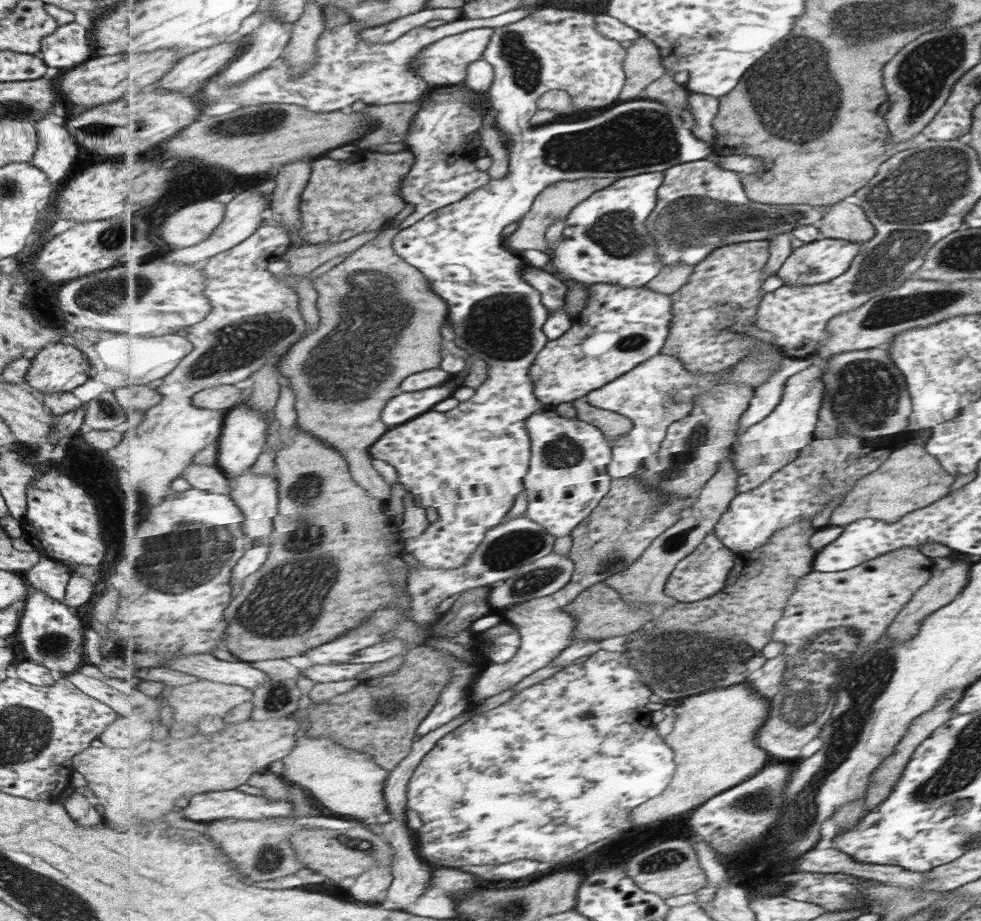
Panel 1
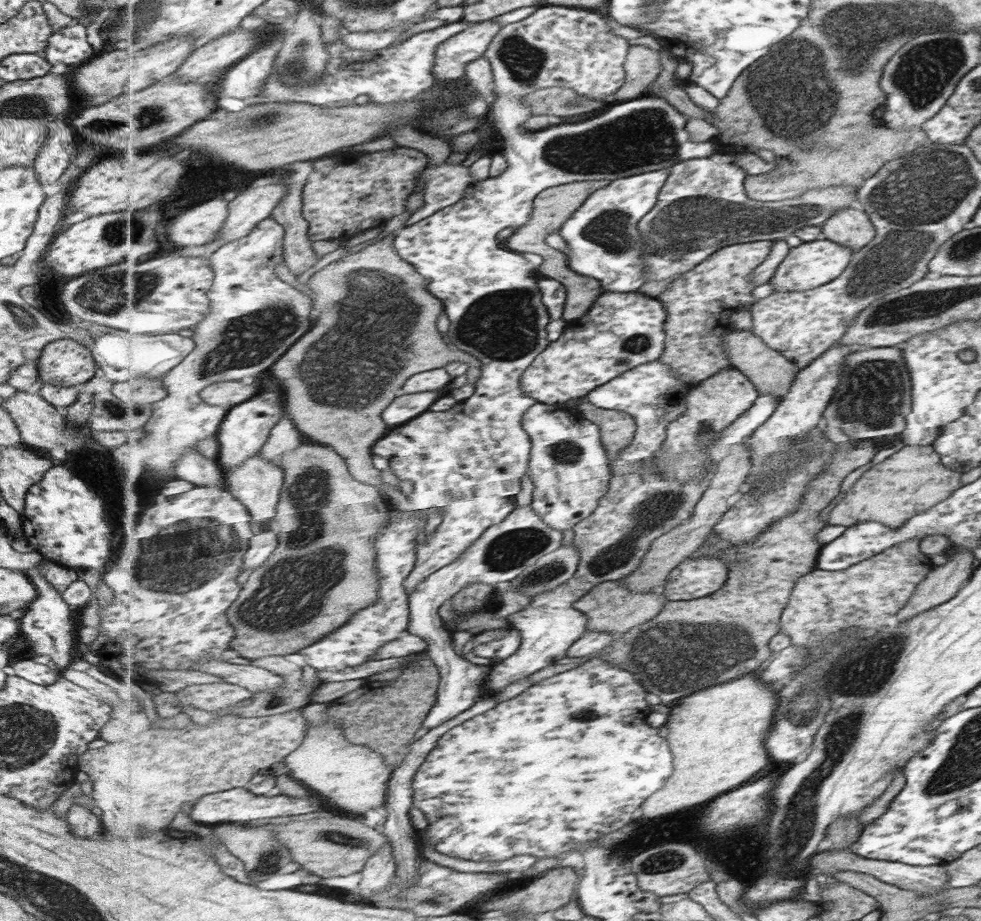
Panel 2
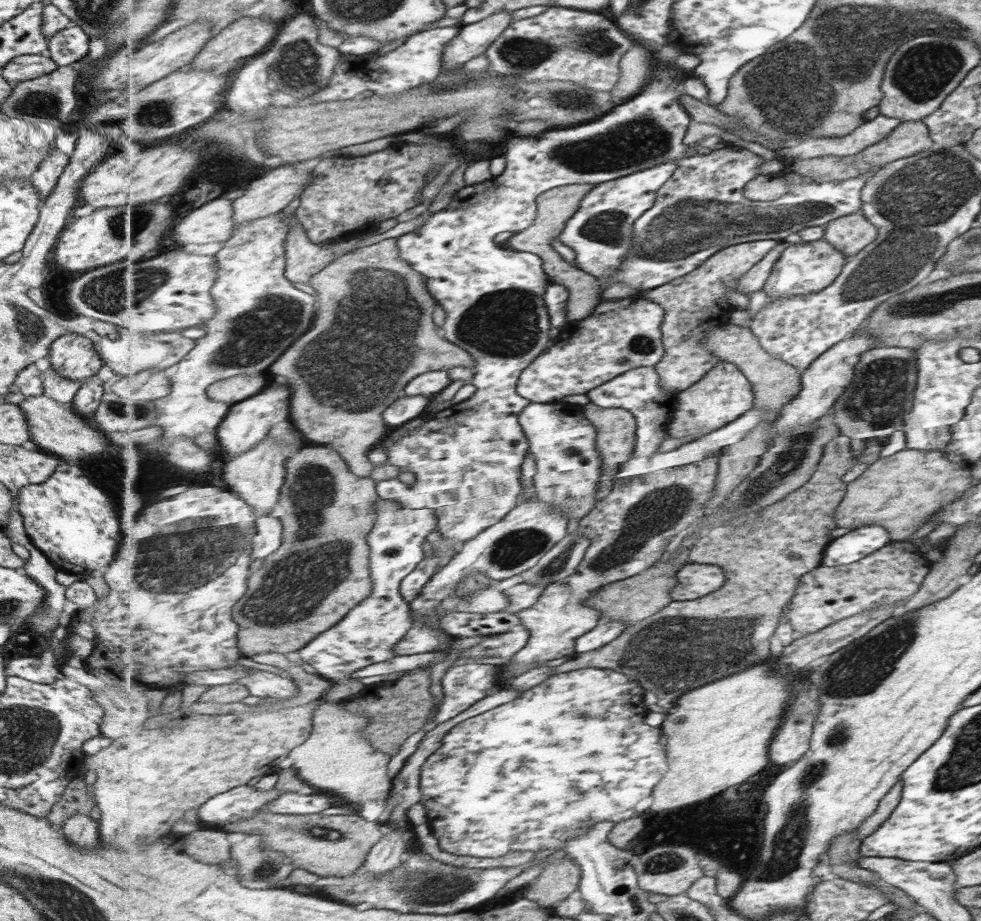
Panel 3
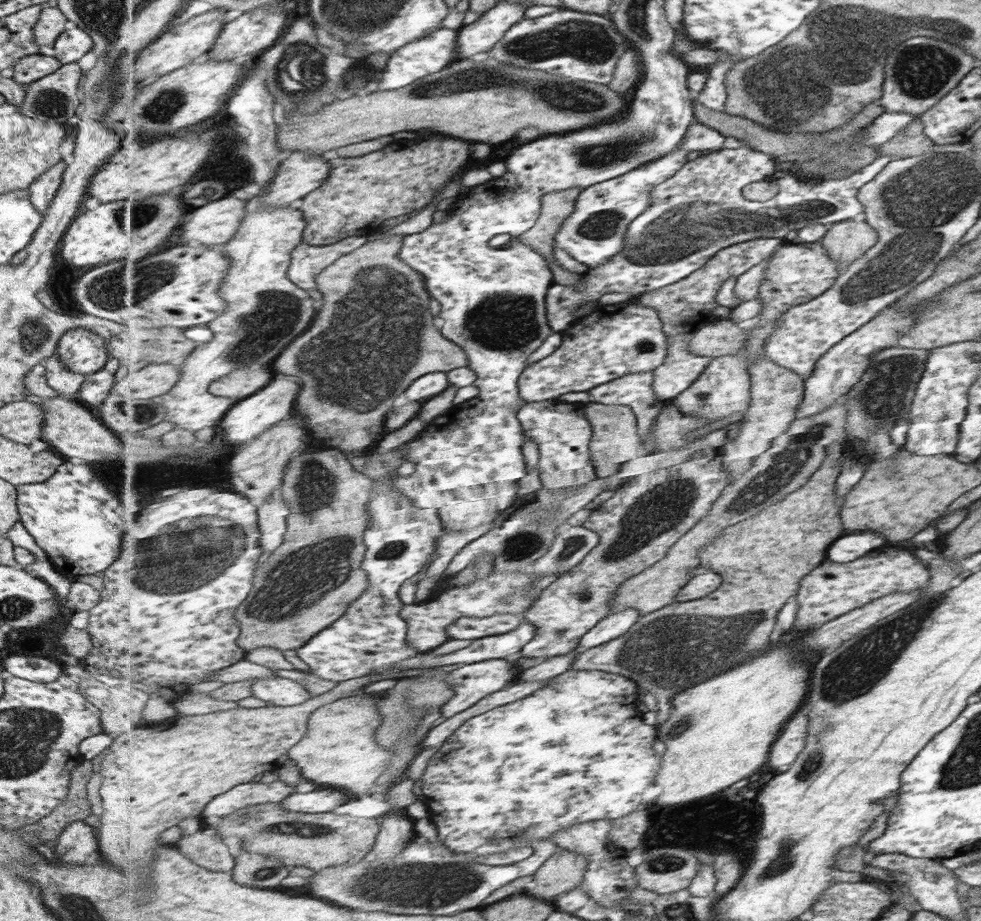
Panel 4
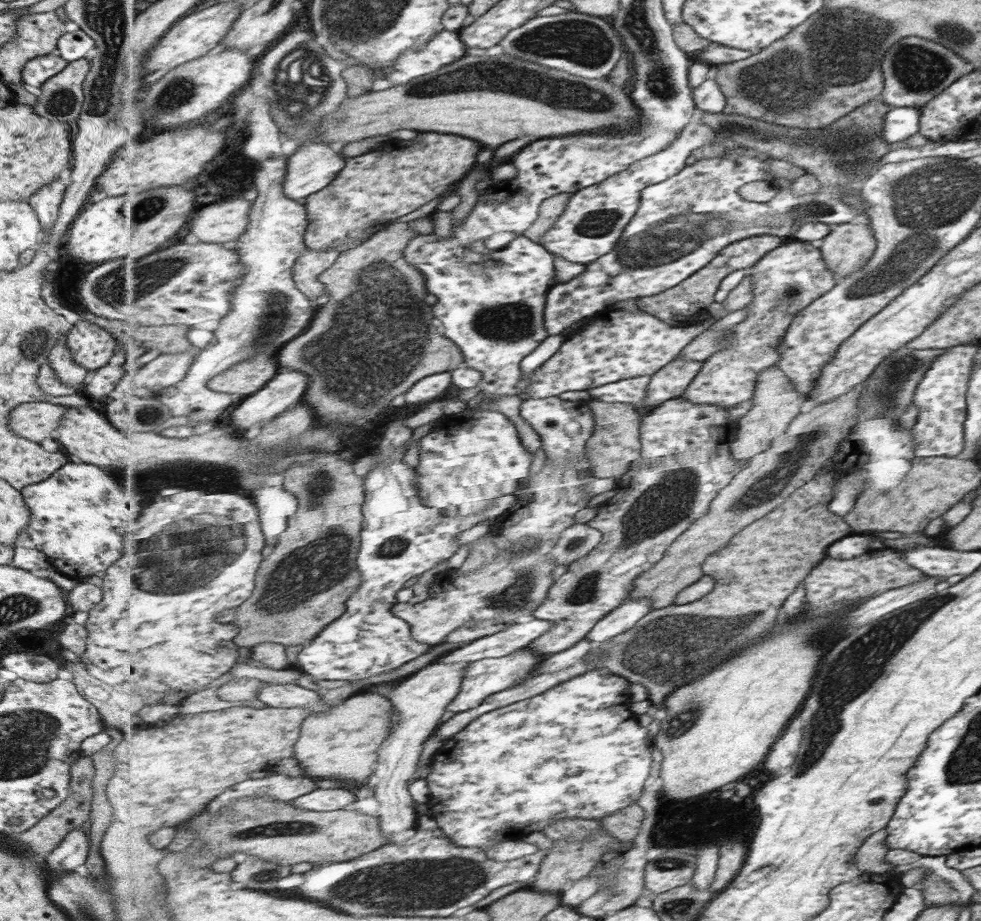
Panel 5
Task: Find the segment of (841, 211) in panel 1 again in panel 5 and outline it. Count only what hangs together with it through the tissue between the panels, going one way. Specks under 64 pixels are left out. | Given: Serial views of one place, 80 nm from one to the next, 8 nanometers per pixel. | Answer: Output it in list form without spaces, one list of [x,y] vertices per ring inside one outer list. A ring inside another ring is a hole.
[[[838,223],[821,239],[820,250],[837,282],[859,270],[876,247],[869,225]]]

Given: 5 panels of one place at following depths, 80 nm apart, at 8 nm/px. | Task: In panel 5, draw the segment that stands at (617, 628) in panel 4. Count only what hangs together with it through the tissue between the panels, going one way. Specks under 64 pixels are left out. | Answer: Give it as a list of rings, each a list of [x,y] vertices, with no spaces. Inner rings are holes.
[[[650,598],[627,599],[607,617],[600,620],[588,634],[595,645],[605,642],[633,628],[644,616],[653,610]]]

